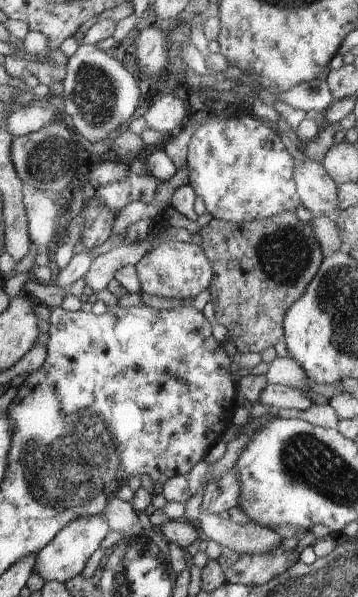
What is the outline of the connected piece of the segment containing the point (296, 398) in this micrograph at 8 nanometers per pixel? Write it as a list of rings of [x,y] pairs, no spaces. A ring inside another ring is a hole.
[[[267,384],[259,395],[258,402],[270,411],[281,409],[305,411],[311,404],[314,404],[305,392],[279,384]]]

